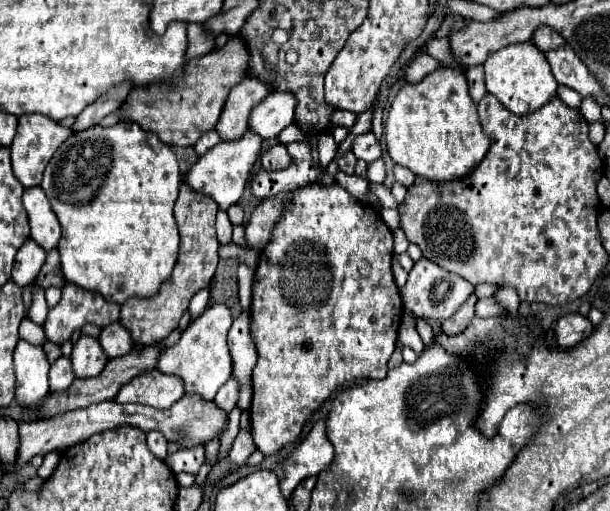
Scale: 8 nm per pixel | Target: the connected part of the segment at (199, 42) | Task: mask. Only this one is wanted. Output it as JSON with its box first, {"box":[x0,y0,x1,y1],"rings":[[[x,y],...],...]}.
{"box":[186,23,214,59],"rings":[[[188,23],[186,31],[188,31],[188,51],[186,51],[188,59],[202,57],[214,49],[214,39],[210,39],[208,35],[202,35],[202,25]]]}

